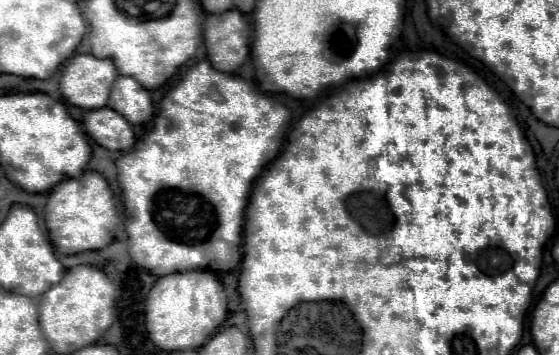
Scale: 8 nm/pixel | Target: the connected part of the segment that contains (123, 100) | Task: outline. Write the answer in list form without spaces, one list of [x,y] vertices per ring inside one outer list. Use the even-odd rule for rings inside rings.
[[[118,75],[112,85],[108,107],[120,111],[132,125],[140,125],[152,119],[154,107],[150,99],[150,91],[144,89],[136,79],[128,75]]]

